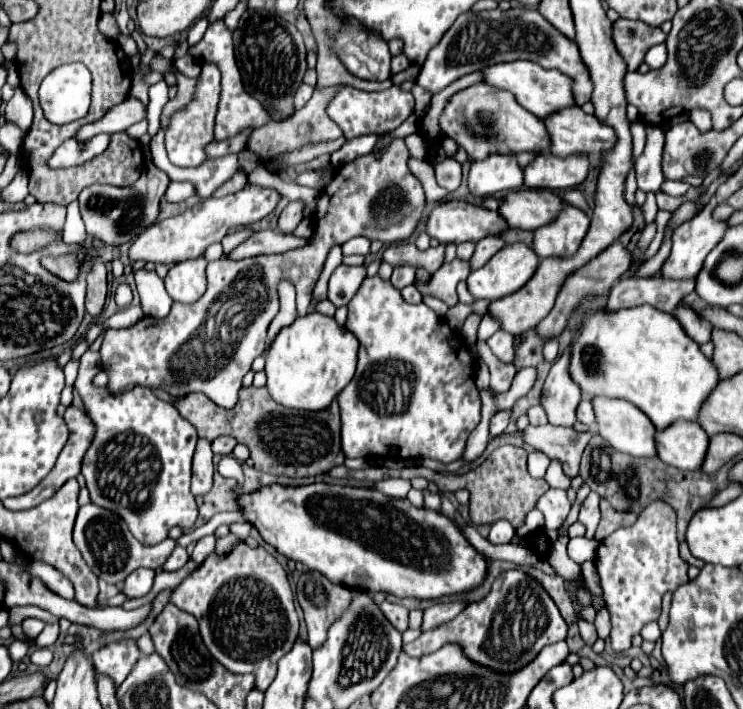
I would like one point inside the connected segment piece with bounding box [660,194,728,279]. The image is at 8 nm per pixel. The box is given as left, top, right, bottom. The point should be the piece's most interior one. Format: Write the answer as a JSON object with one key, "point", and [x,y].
{"point":[691,242]}

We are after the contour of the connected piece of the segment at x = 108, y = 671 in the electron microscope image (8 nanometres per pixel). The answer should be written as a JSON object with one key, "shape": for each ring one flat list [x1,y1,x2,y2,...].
{"shape":[[122,639,118,643,108,643,108,645,100,647,94,653,92,661,96,665,96,673,108,675,116,681,116,685,120,685,128,677,128,673,132,671,132,667,140,659,140,655,142,653,134,639,128,639,128,641]]}

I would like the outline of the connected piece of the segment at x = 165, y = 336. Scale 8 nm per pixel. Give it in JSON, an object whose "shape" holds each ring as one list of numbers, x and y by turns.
{"shape":[[394,139,380,155,368,153,336,169,332,181,318,195,314,229,306,245,278,255,208,263,208,289,196,303,174,303,170,315,162,319,144,317,128,329,108,329,100,347,102,371,108,375,106,391,116,395,130,385,148,389,166,385,174,393,180,393,180,389,184,395,200,391,216,405,232,407,238,399,242,377,264,351,268,325,280,307,280,281,290,281,296,287,298,315,304,315,308,313,310,291,334,245,344,245,358,235,372,241,398,243,416,231,426,207,426,195,422,183,408,167,410,151,404,139]]}

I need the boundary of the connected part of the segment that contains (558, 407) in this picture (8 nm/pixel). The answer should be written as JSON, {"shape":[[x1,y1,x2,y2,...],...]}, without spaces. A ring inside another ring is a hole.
{"shape":[[572,343,564,349,564,353,556,359,556,363,552,365,544,389,542,389,542,407,546,409,548,421,552,425,564,425,564,427,572,427,576,421,576,407,580,403,580,387,572,381,568,367,570,367,570,355,572,355]]}

